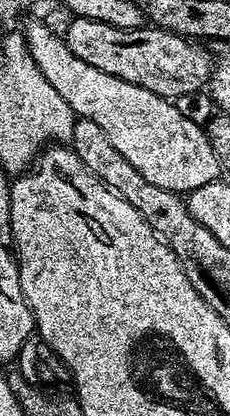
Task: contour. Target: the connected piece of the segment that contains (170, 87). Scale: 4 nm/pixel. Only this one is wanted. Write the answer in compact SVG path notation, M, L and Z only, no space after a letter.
M73 18L70 23L63 30L67 48L71 48L79 60L95 64L99 72L119 76L119 80L139 84L147 88L147 92L155 92L170 100L181 100L177 98L206 89L211 73L211 54L209 58L208 52L201 47L204 45L194 44L188 38L158 30L149 24L142 25L140 30L124 30L86 18Z

